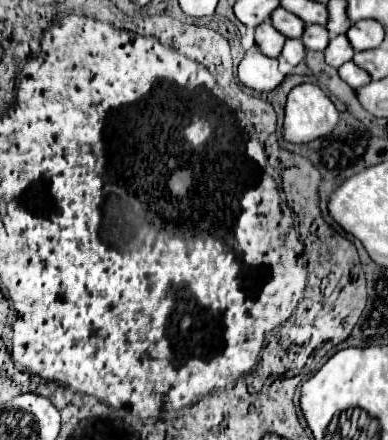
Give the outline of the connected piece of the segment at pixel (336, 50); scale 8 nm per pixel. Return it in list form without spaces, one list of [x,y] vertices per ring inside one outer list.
[[[341,34],[341,36],[333,38],[333,40],[329,40],[329,46],[325,48],[325,62],[329,66],[333,66],[333,68],[339,68],[341,64],[349,62],[353,58],[353,54],[355,54],[355,50],[349,44],[347,36]]]

